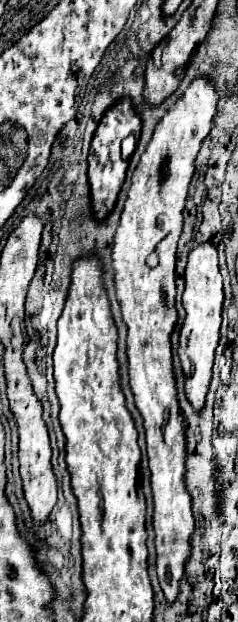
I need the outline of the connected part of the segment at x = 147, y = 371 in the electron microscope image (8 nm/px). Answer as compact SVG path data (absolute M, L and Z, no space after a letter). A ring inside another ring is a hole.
M196 78L184 92L184 98L180 98L160 120L146 152L140 158L140 164L134 170L122 220L112 242L116 298L120 302L122 318L128 326L126 354L130 388L134 392L136 408L144 418L152 472L154 530L158 552L156 570L168 602L174 602L178 596L178 584L184 574L184 564L190 554L190 536L194 532L192 502L184 488L184 418L178 408L172 372L170 336L178 316L174 308L174 264L176 244L182 232L182 210L188 184L194 174L194 160L202 140L210 134L216 104L218 92L212 82L208 78ZM152 256L156 256L156 262L150 262Z

